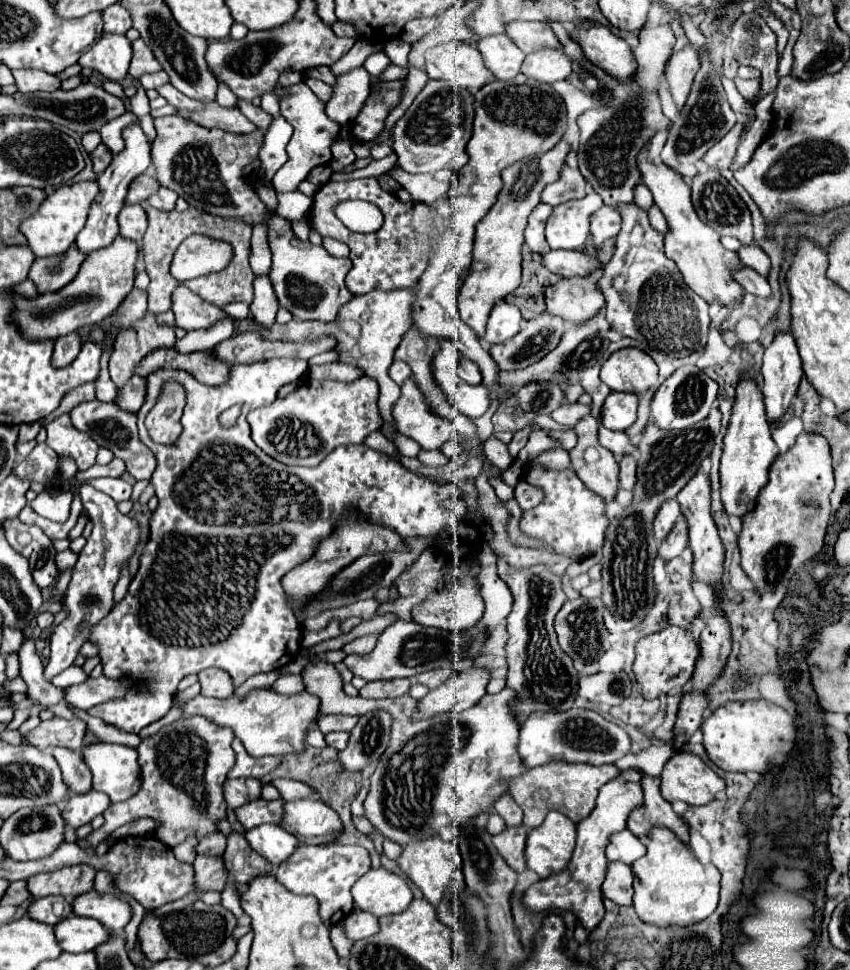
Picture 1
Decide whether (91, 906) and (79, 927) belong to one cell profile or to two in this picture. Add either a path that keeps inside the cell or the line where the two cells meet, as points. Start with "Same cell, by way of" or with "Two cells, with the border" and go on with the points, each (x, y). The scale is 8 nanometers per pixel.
Two cells, with the border (72, 913), (76, 914), (76, 916), (98, 920), (111, 933)

